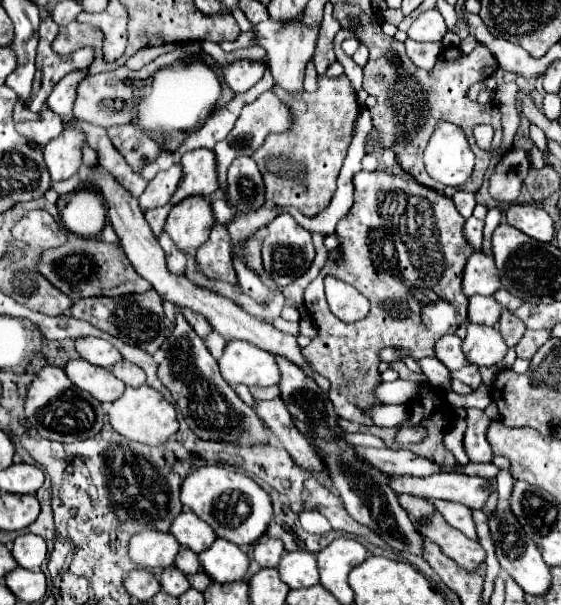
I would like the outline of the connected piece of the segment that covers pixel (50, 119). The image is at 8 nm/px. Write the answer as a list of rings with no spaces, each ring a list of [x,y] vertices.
[[[42,109],[42,121],[26,121],[26,123],[16,123],[16,131],[24,135],[28,141],[32,141],[38,147],[46,147],[52,139],[56,139],[62,129],[64,121],[58,115],[52,115],[52,111]]]

